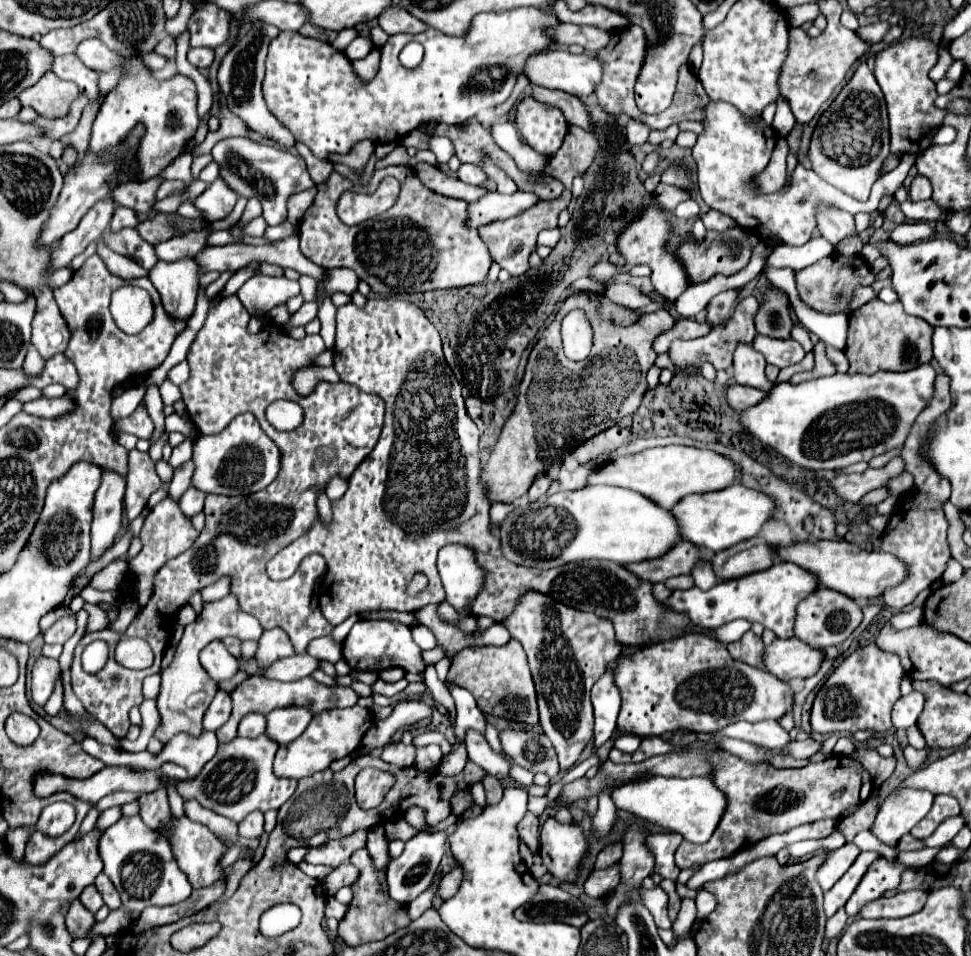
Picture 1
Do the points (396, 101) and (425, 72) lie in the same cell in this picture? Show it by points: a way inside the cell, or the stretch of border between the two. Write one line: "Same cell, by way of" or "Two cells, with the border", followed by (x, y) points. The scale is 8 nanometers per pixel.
Same cell, by way of (410, 85)

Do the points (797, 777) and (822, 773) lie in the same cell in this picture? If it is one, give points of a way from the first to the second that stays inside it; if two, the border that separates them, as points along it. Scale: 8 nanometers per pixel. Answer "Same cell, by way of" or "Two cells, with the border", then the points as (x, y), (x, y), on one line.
Same cell, by way of (810, 775)

